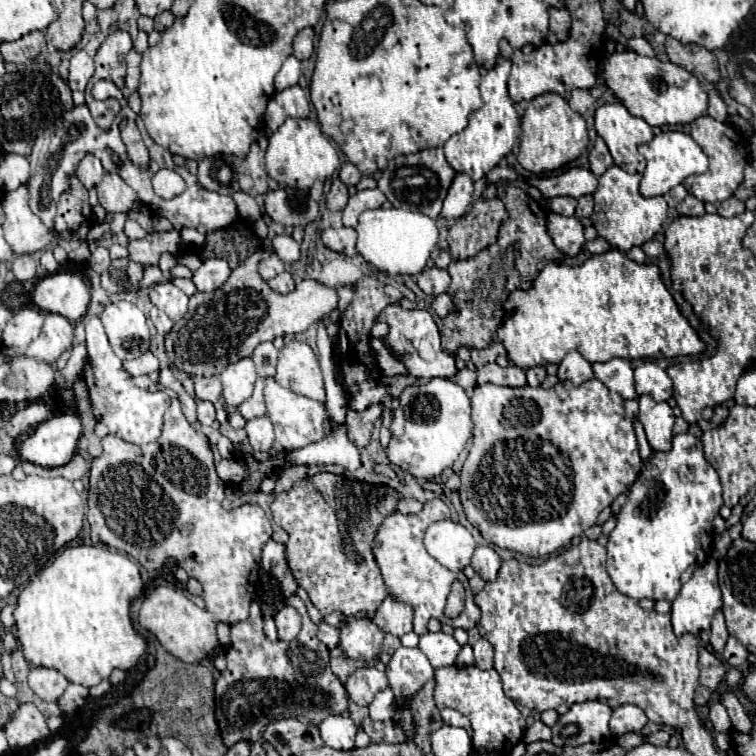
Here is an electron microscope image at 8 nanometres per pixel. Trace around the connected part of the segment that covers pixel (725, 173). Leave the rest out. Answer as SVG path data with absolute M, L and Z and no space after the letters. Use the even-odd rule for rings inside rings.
M708 115L698 117L694 123L690 123L690 137L702 147L702 151L710 159L710 167L702 175L690 175L684 179L684 187L688 193L692 193L700 201L708 203L720 203L734 195L734 191L744 181L744 165L748 162L748 154L742 137L736 129L732 129L728 123L720 123Z

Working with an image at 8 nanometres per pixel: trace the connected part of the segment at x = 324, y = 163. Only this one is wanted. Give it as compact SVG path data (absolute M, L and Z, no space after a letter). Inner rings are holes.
M288 117L268 139L266 149L266 171L268 175L288 187L308 189L316 181L326 181L340 167L338 153L328 137L320 131L318 121L312 119L292 119Z

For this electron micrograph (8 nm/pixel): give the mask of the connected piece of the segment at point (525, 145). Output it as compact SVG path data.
M544 93L530 99L528 109L522 117L522 135L520 135L520 151L518 163L530 173L550 173L566 163L580 157L589 144L588 131L582 115L570 109L568 101L558 93Z

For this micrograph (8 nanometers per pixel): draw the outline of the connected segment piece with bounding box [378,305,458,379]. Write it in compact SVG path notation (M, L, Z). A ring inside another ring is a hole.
M388 305L380 313L378 321L386 321L390 325L388 347L408 367L410 375L414 375L418 379L432 379L432 377L450 379L458 373L456 357L450 355L446 349L442 349L438 327L436 327L436 323L428 311L422 311L422 309L406 311L400 305Z

